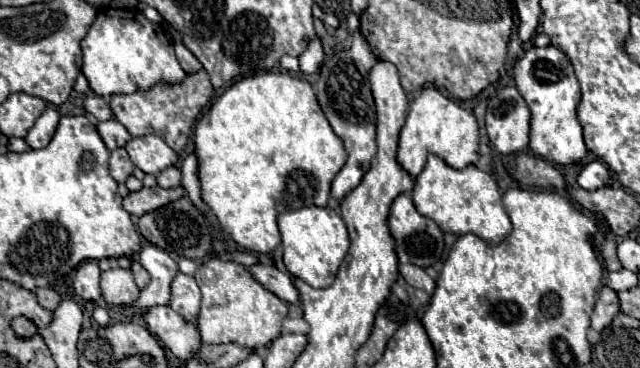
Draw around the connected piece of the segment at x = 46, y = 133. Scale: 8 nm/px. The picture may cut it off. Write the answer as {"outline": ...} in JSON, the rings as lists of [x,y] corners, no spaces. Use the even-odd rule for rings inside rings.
{"outline":[[[47,107],[43,111],[43,115],[35,121],[33,129],[27,133],[25,137],[25,143],[31,147],[31,149],[43,149],[49,145],[55,129],[57,129],[57,123],[59,123],[59,113],[53,109],[53,107]]]}

